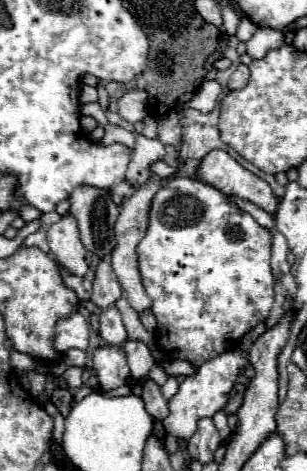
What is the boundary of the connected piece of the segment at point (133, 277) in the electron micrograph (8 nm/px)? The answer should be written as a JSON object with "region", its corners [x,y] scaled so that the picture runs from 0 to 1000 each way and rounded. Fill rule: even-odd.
{"region":[[[489,378],[489,386],[476,386],[476,395],[436,395],[436,412],[430,416],[410,416],[397,437],[391,437],[391,459],[371,476],[371,497],[378,497],[378,522],[365,531],[365,569],[384,586],[384,599],[404,616],[404,628],[417,633],[423,650],[443,658],[443,662],[463,662],[463,658],[482,658],[495,637],[482,633],[469,607],[463,607],[463,594],[456,594],[456,577],[450,577],[450,552],[443,552],[443,522],[450,514],[469,505],[476,488],[482,488],[482,459],[489,459],[489,442],[495,442],[495,420],[502,412],[547,386],[554,378]]]}

